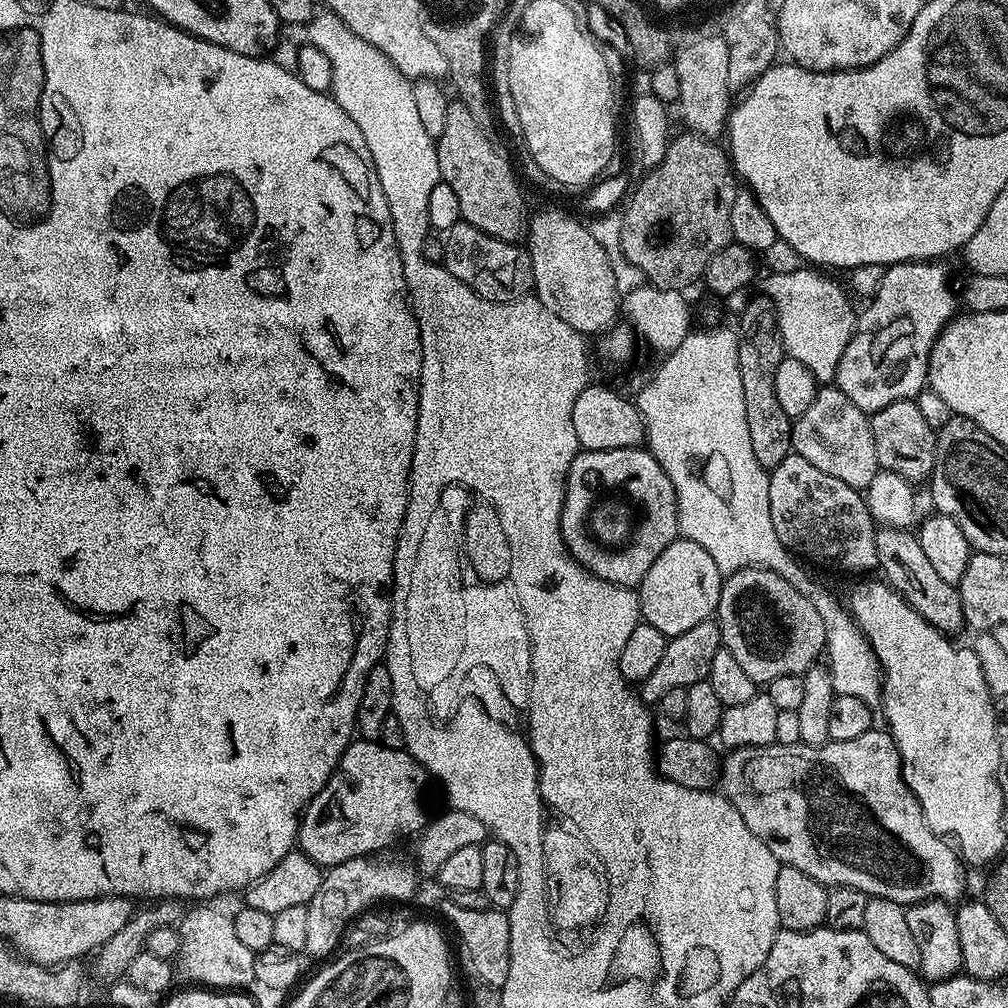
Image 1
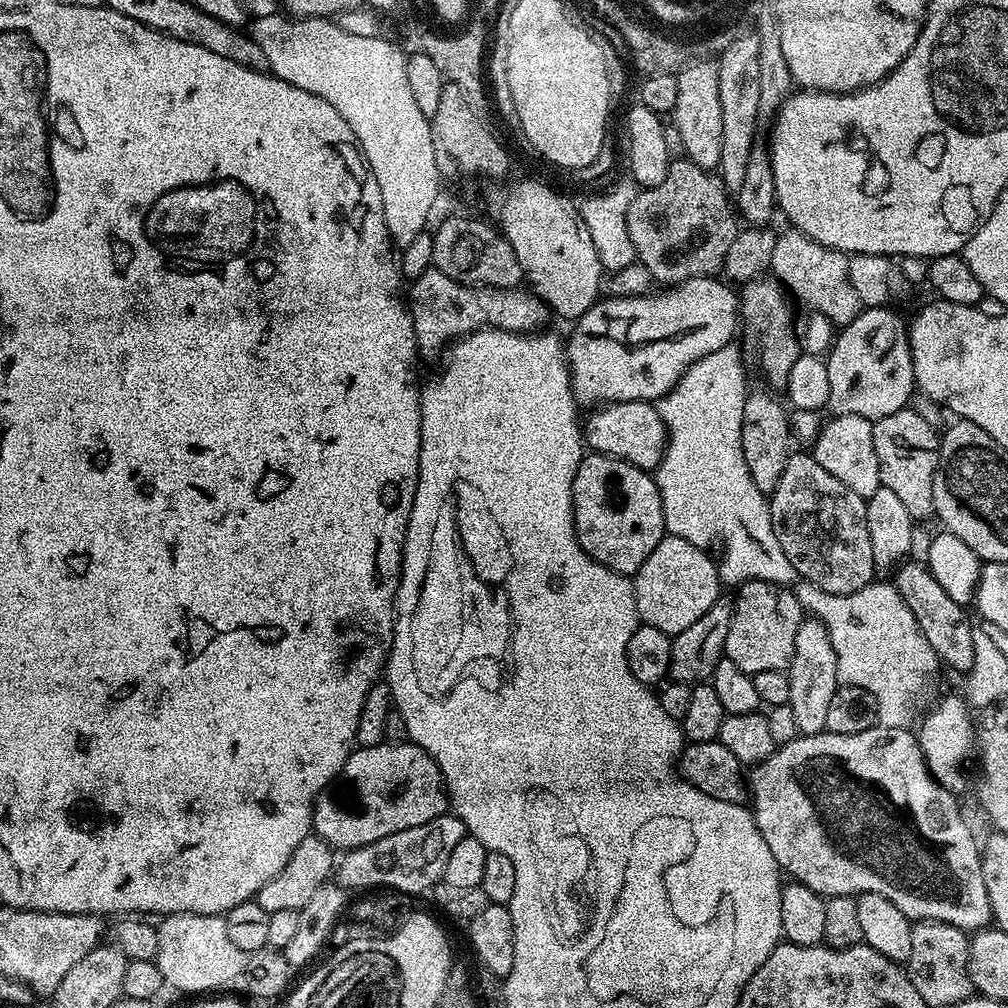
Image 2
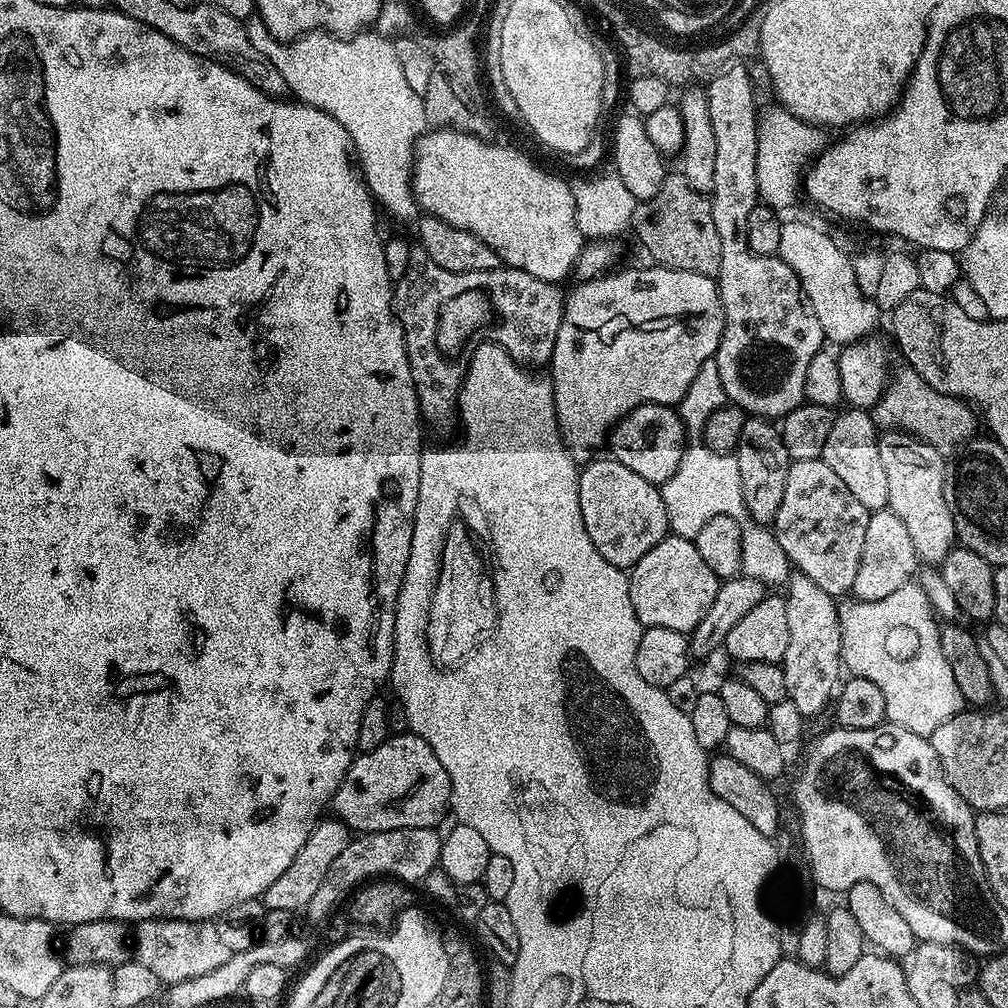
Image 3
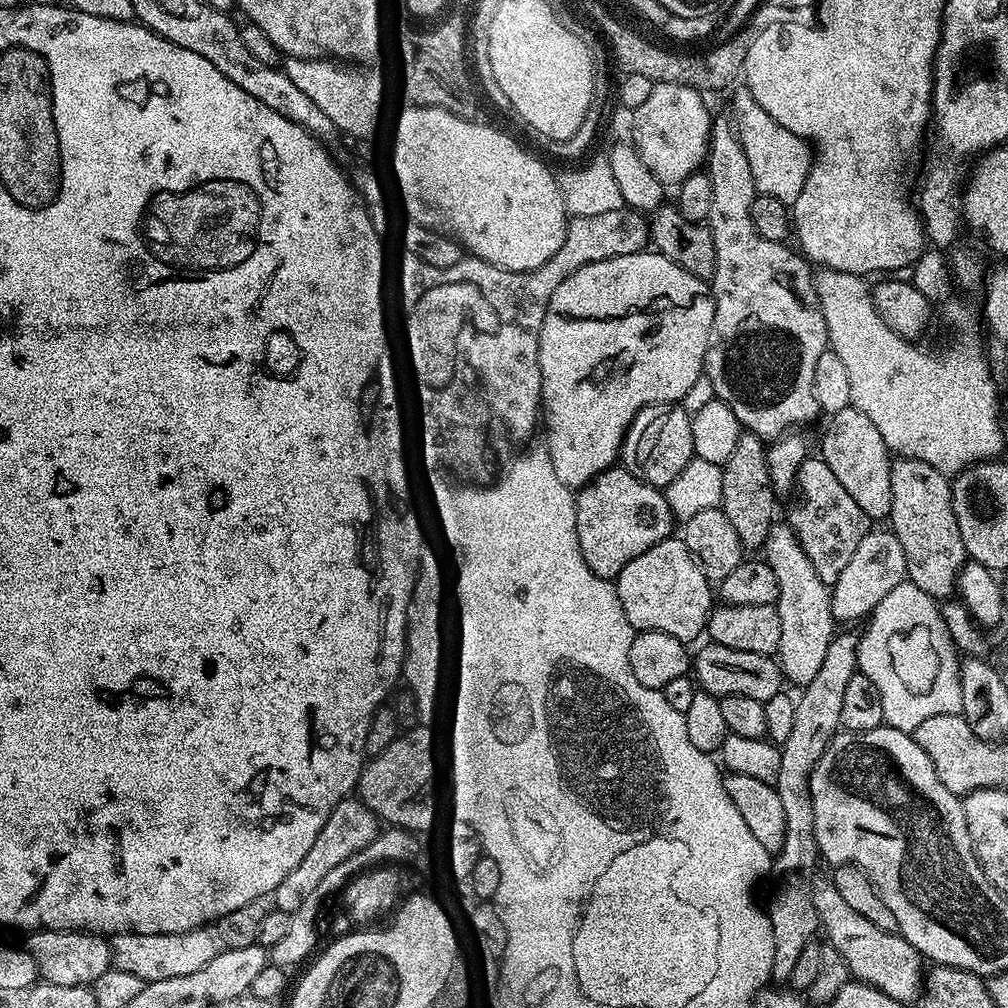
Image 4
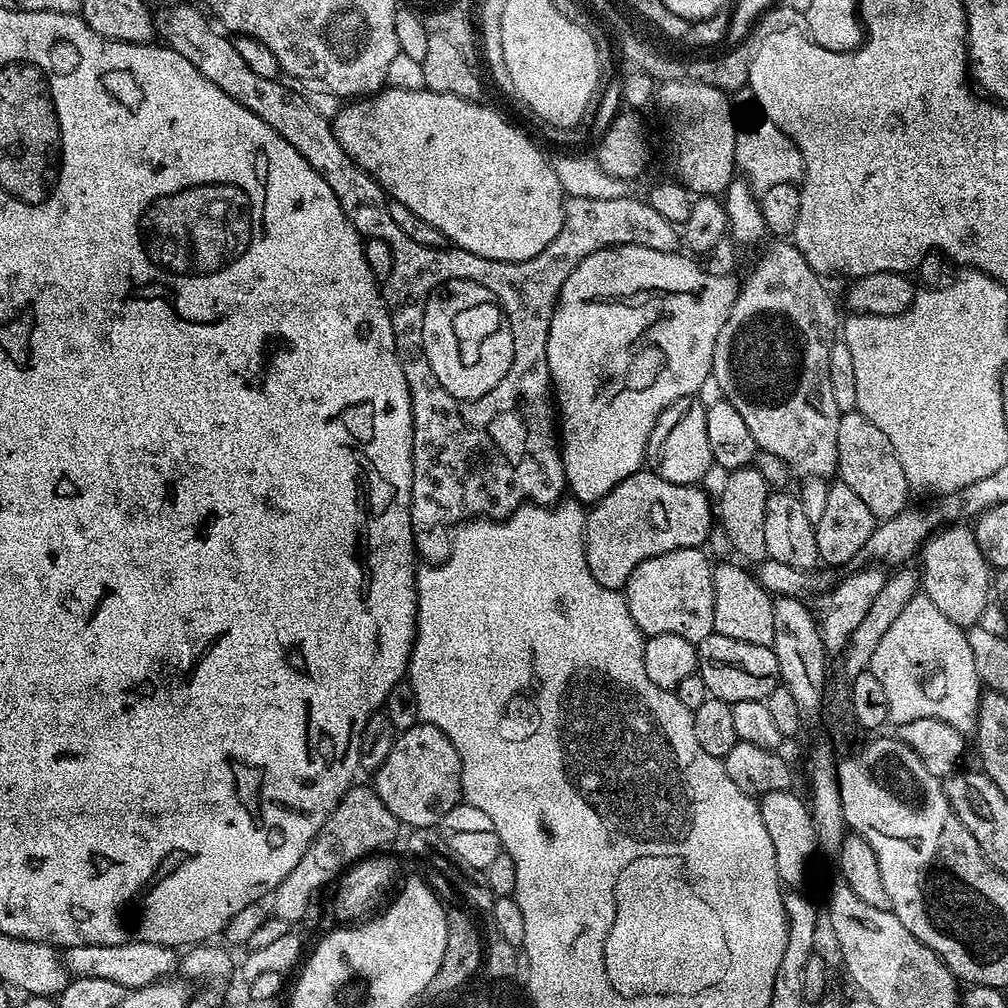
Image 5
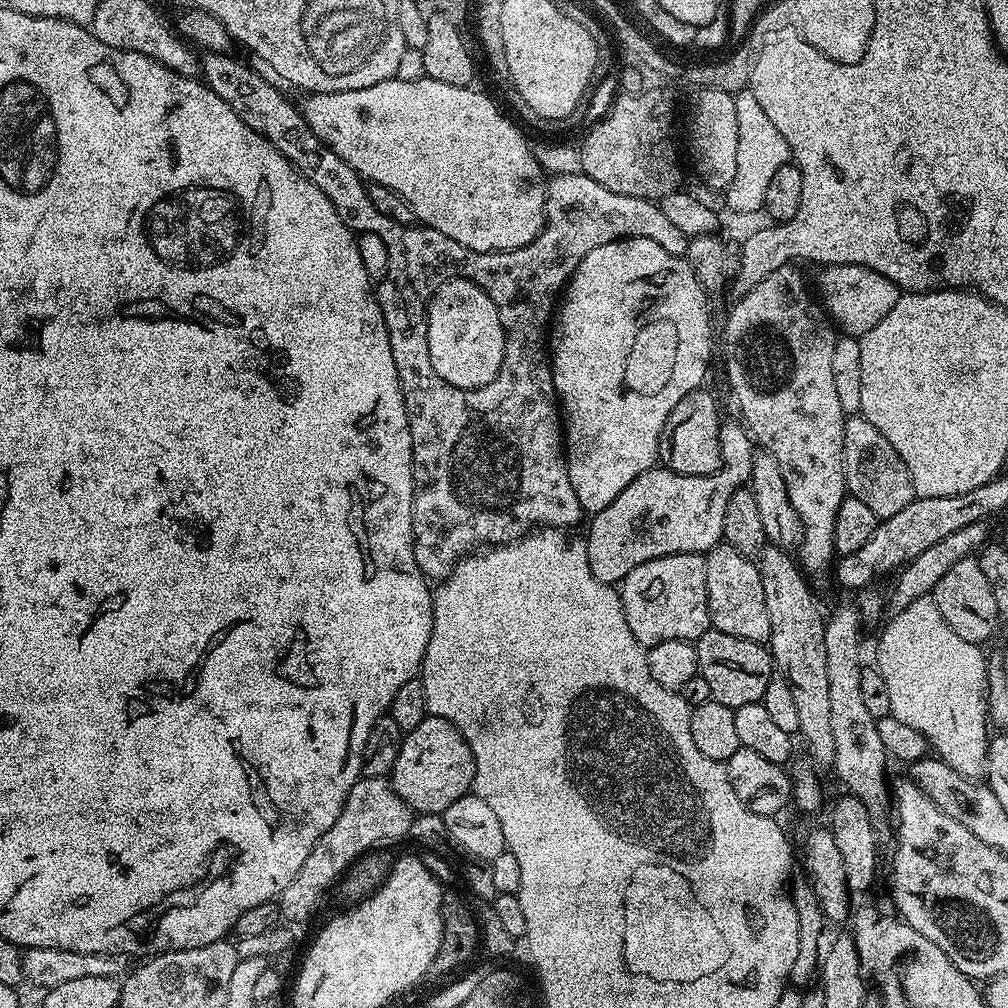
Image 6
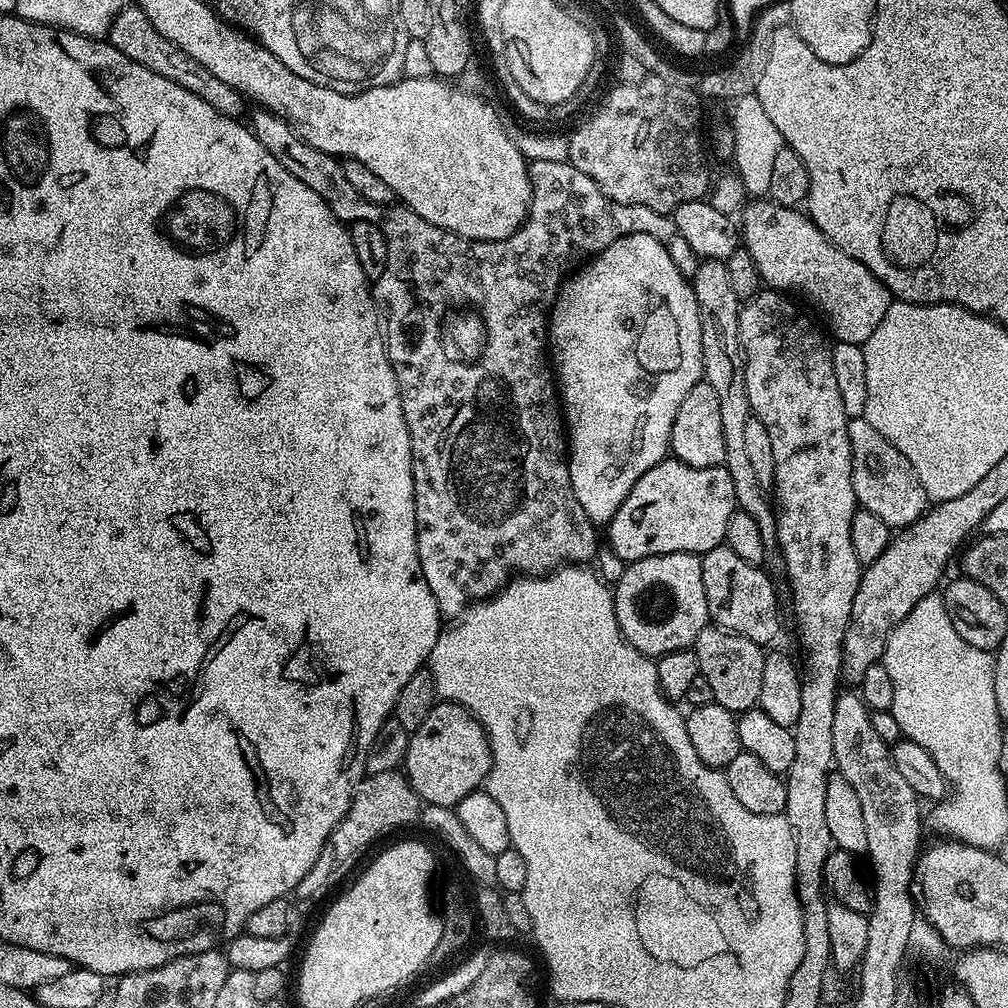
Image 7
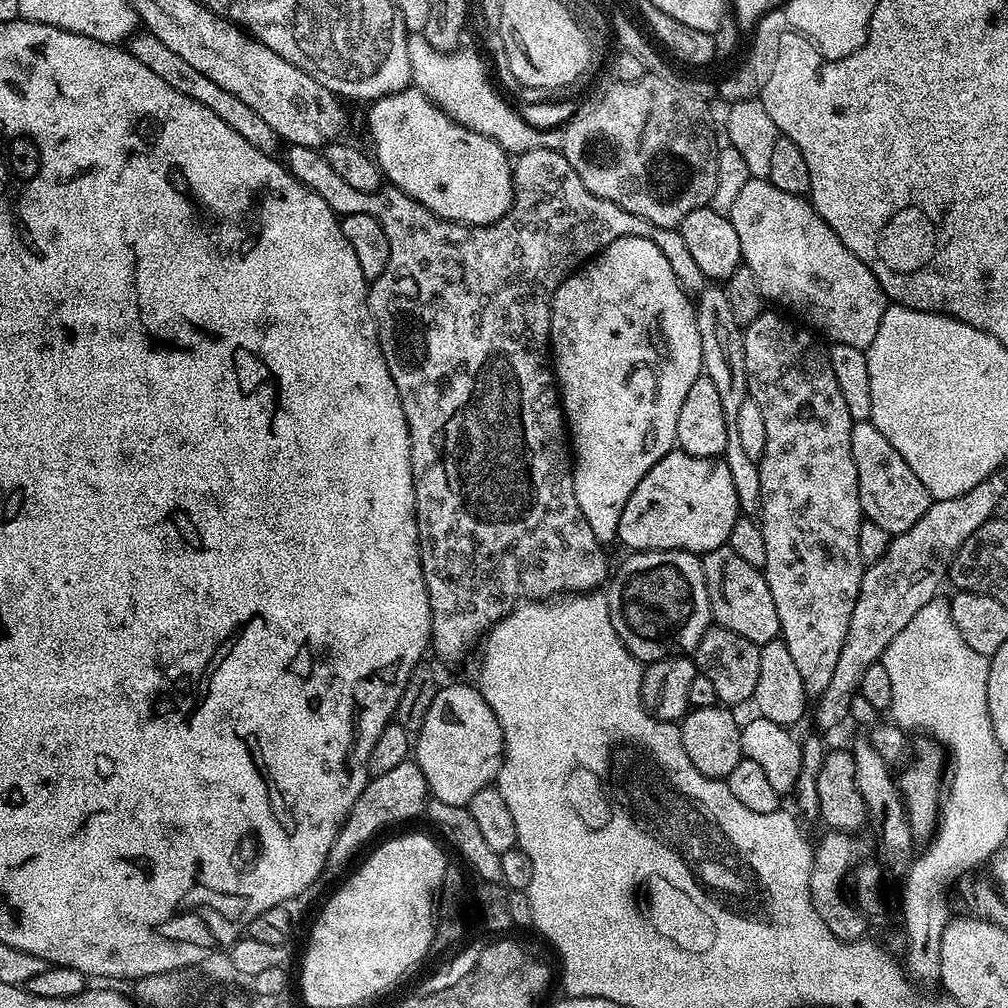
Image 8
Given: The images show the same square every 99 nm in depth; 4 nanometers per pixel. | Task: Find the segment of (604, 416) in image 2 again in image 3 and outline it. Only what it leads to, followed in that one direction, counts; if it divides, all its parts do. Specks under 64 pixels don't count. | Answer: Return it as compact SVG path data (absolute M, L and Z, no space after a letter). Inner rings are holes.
M641 404L613 427L610 433L610 456L611 459L622 462L622 466L630 466L634 474L642 474L646 482L659 486L675 474L678 462L682 462L686 447L684 435L684 421L680 419L679 411L675 407L666 404Z

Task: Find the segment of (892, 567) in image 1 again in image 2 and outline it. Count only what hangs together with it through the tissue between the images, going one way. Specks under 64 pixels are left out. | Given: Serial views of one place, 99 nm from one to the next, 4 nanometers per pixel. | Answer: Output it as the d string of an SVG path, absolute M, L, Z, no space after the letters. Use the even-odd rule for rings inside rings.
M914 559L901 563L895 569L894 575L898 594L902 594L910 614L914 614L926 642L930 642L934 650L937 661L941 665L949 664L960 674L967 674L974 666L974 624L973 621L968 621L968 616L964 613L967 612L965 605L954 602L954 598L950 598L946 590L938 586L934 574L930 574L928 567Z

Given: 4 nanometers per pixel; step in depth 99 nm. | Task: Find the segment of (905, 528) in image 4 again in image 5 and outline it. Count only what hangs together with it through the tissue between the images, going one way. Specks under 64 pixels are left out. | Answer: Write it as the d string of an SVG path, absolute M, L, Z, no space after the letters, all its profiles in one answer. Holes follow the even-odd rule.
M952 522L941 527L925 540L918 553L923 595L928 596L950 622L965 630L975 628L983 621L980 619L988 608L988 600L990 604L990 565L978 546L975 531L966 525Z

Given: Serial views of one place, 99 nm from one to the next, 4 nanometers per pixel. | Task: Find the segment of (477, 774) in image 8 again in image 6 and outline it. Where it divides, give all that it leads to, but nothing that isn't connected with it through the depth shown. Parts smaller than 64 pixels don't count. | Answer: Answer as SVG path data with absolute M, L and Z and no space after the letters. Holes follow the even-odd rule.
M427 715L414 730L404 733L404 741L398 750L398 758L390 773L392 789L403 798L413 813L442 814L458 798L469 795L472 780L476 777L476 759L460 731L446 718Z

